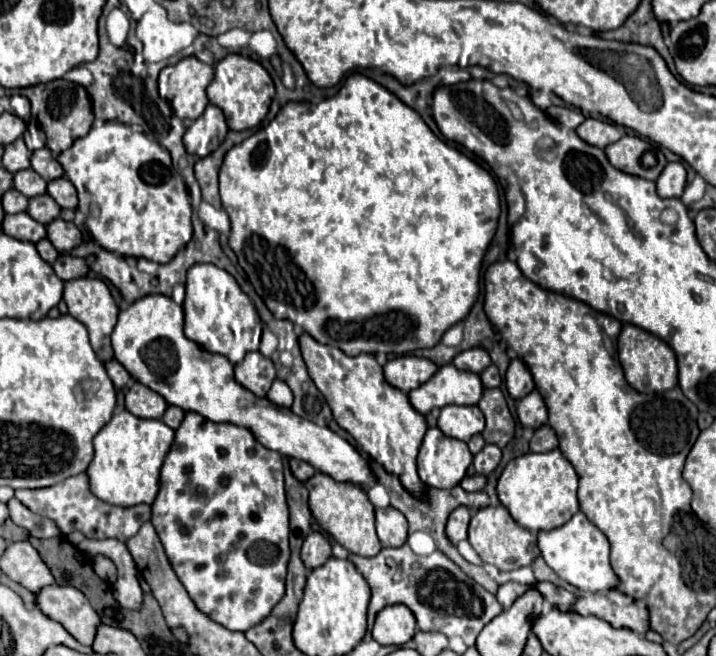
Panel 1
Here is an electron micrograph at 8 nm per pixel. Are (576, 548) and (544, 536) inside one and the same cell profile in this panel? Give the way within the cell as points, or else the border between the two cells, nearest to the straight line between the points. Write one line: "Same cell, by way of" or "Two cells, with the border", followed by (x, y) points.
Same cell, by way of (560, 554)

